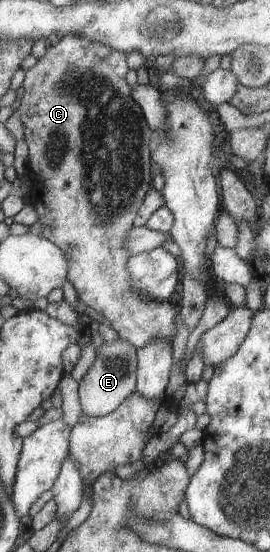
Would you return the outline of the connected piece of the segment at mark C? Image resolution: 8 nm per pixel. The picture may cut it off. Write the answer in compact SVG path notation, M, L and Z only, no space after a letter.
M70 35L62 38L54 47L50 46L46 55L37 61L28 72L25 73L25 81L19 93L17 108L22 122L25 124L25 141L29 149L29 163L28 168L34 171L36 183L40 183L40 189L34 191L42 191L32 195L34 197L34 205L38 209L38 222L29 227L29 233L51 240L59 249L65 251L65 257L69 261L69 282L77 291L79 299L86 304L86 306L94 309L100 313L111 327L118 333L119 338L128 341L137 349L144 348L152 341L158 339L172 342L177 335L177 317L176 309L168 302L160 302L150 300L149 298L142 298L137 290L133 289L132 278L128 269L128 263L132 255L128 251L128 246L125 245L126 237L129 235L129 230L133 229L134 221L137 219L137 214L142 208L142 203L145 201L146 195L152 189L152 178L155 171L155 166L152 164L152 154L156 144L156 133L149 127L146 122L145 114L142 112L141 106L132 98L132 91L126 75L128 75L128 59L126 55L111 49L108 45L103 45L101 42L91 41L88 38L81 36Z

